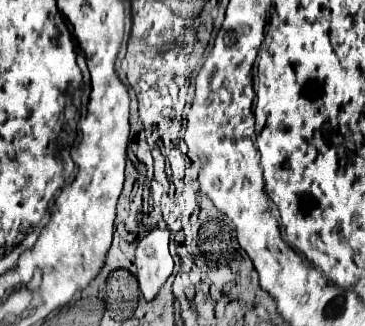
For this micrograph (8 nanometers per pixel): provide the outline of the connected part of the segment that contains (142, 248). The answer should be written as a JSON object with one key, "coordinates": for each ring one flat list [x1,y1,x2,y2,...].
{"coordinates":[[153,227,137,245,135,259,137,259,137,279,139,289,147,301,151,301,167,277,173,271,173,257,169,253,171,231]]}

